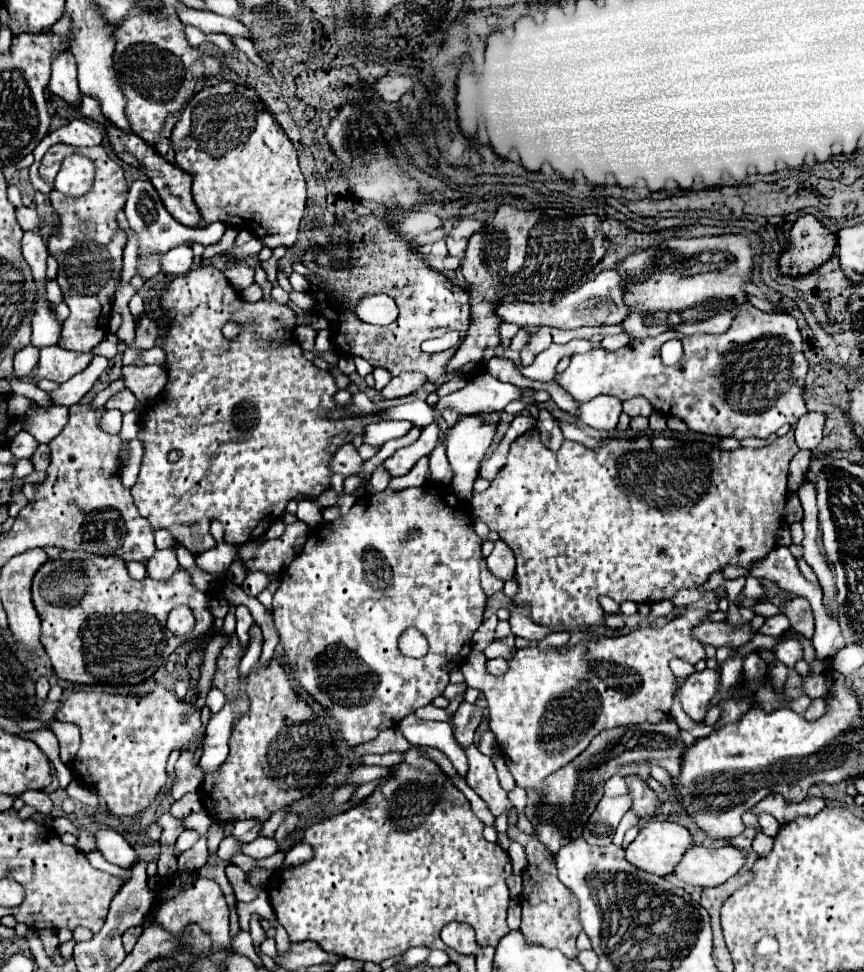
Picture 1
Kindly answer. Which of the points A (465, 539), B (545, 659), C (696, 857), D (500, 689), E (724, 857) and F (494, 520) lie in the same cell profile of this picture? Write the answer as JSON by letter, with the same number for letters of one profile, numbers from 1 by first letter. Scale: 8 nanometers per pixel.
{"A":1,"B":2,"C":3,"D":2,"E":3,"F":4}

